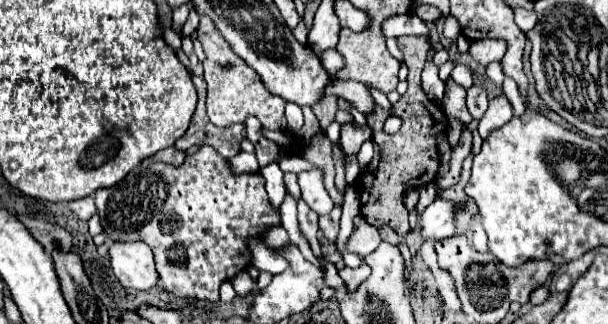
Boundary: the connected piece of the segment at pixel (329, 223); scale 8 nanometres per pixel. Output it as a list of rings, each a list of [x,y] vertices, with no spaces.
[[[334,206],[328,216],[320,218],[320,228],[330,242],[336,242],[336,236],[338,236],[338,230],[340,230],[338,224],[340,224],[340,206]]]

